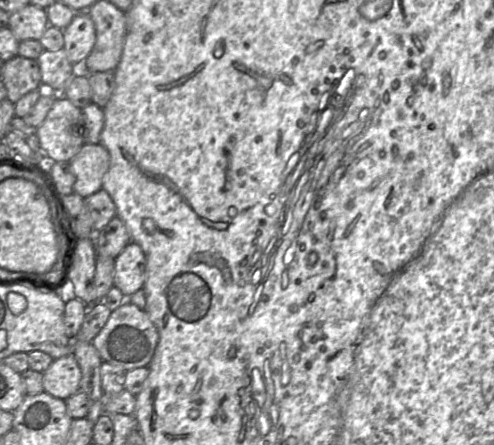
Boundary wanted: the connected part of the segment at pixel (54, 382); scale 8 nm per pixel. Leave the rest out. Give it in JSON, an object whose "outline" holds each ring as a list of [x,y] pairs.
{"outline":[[[73,353],[53,360],[43,372],[43,389],[53,397],[66,400],[80,390],[82,372]]]}

